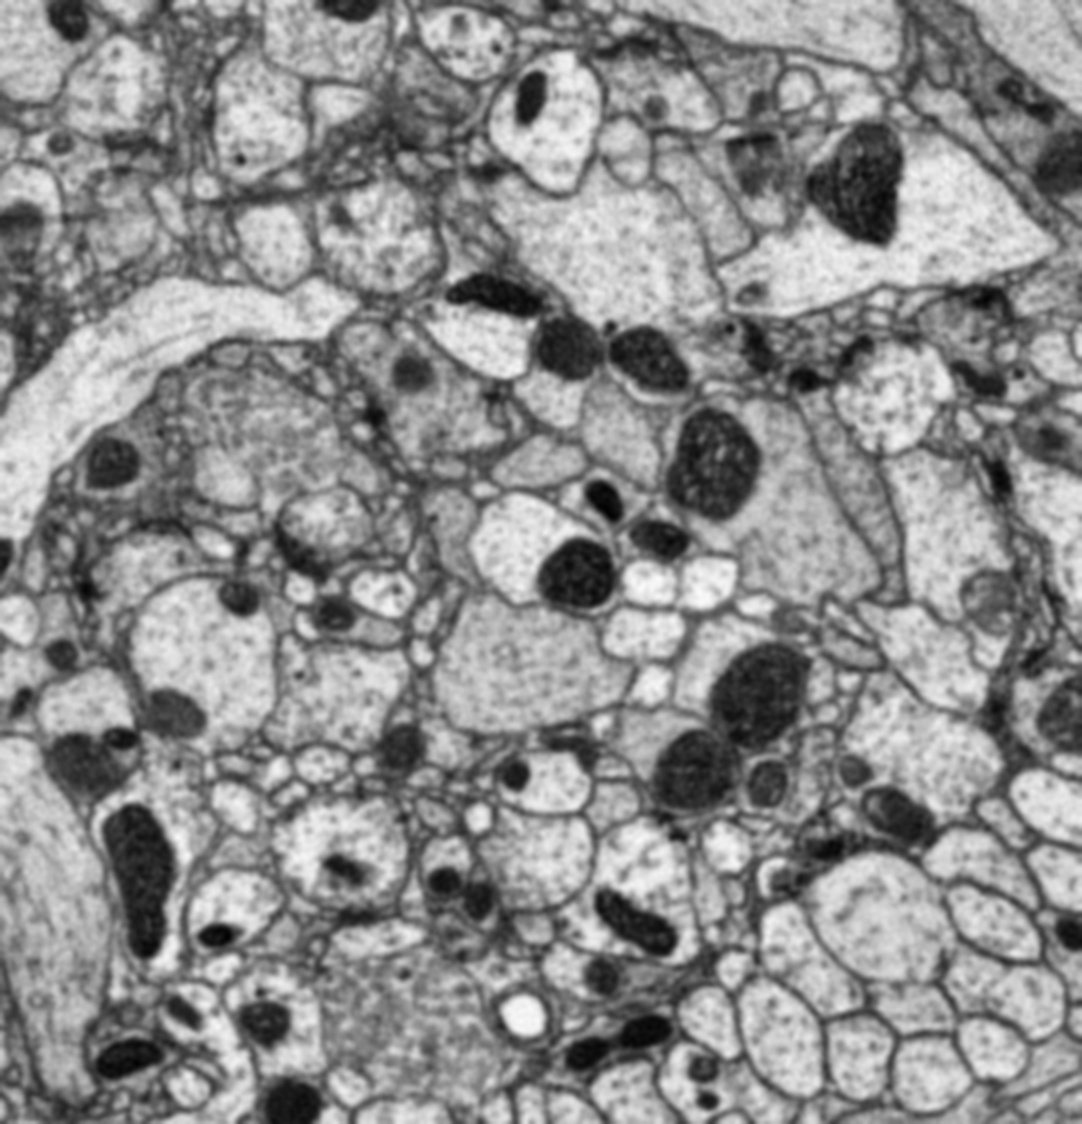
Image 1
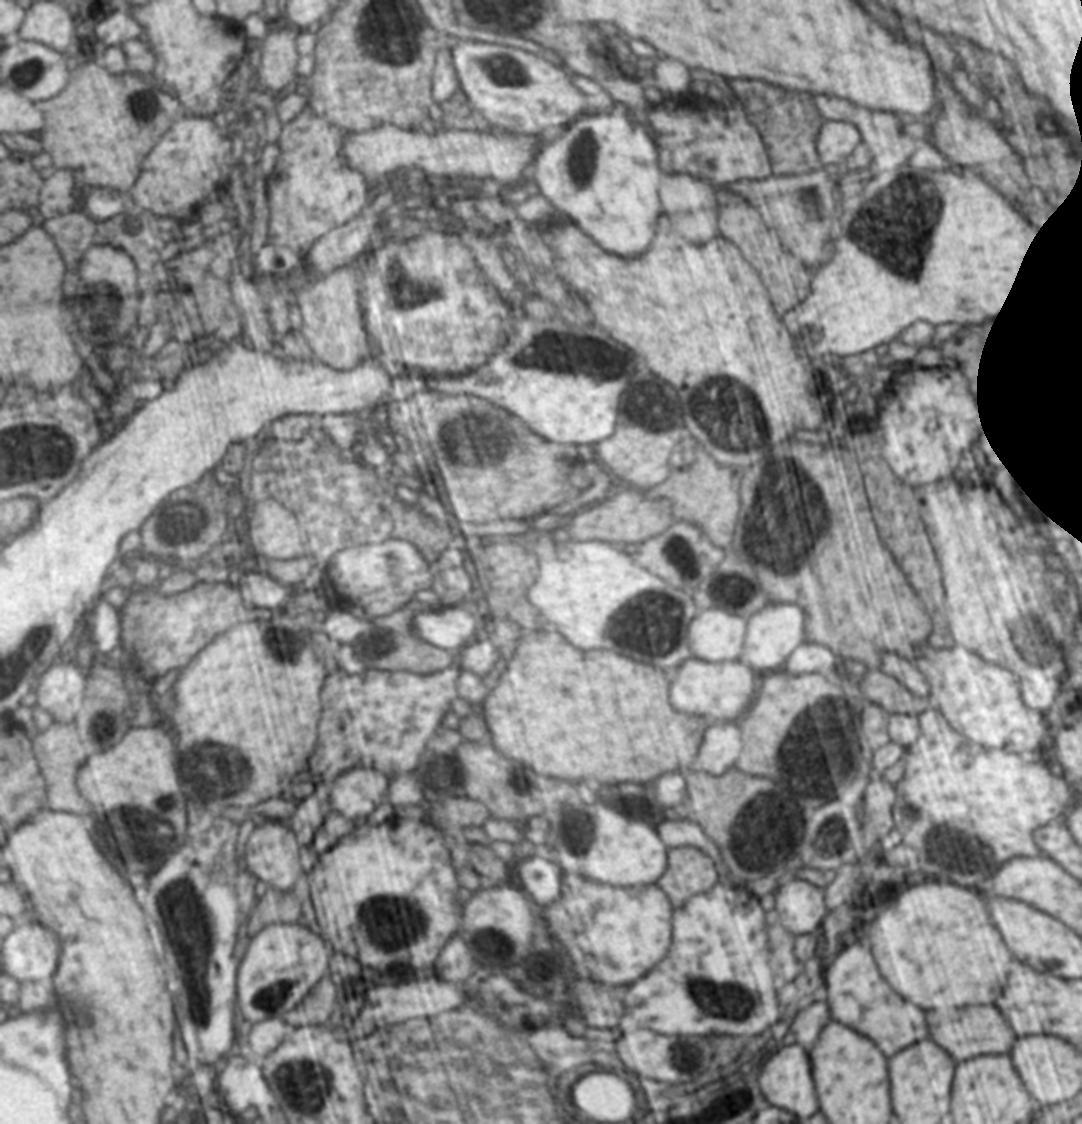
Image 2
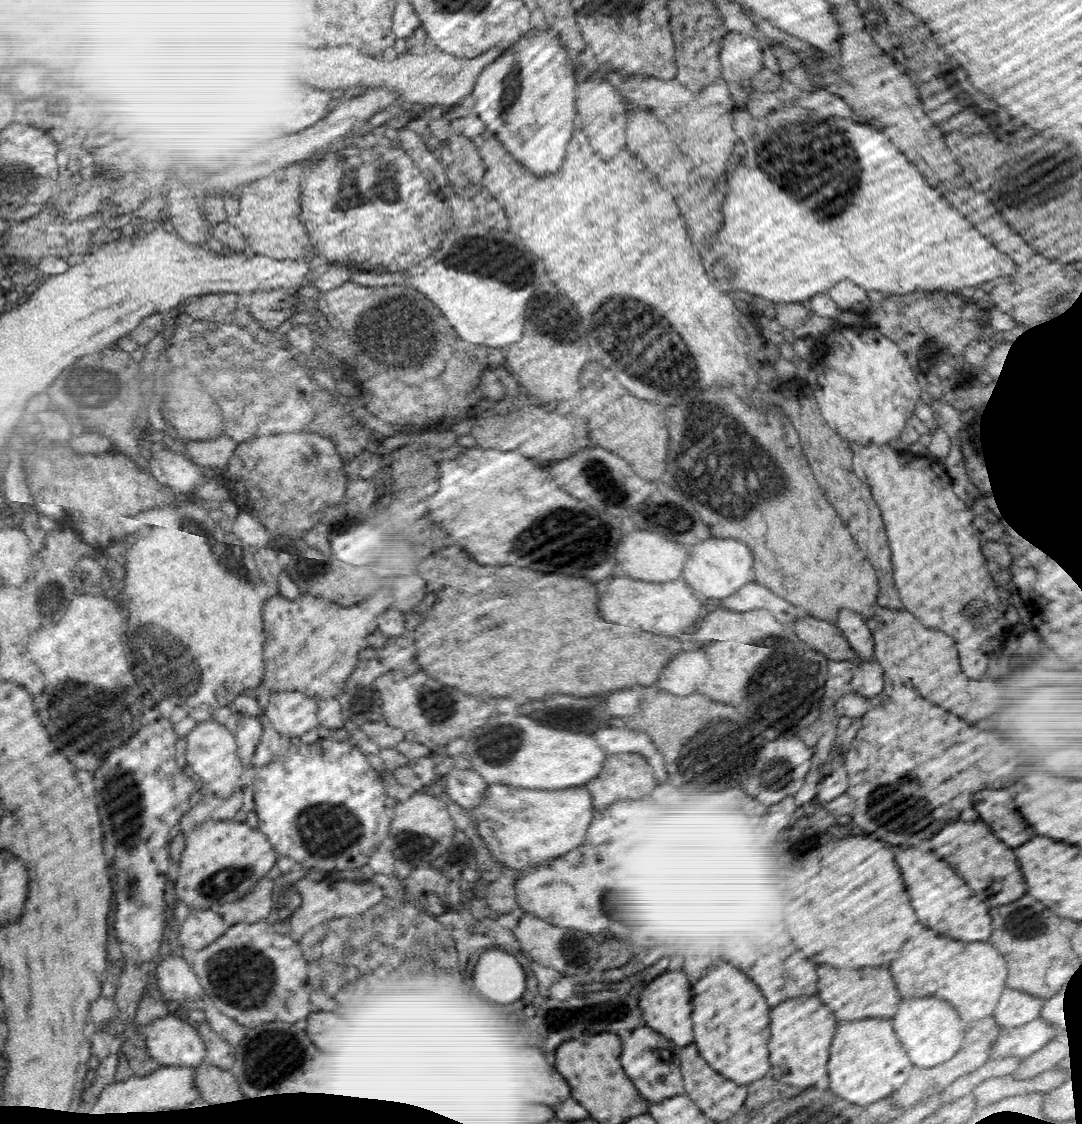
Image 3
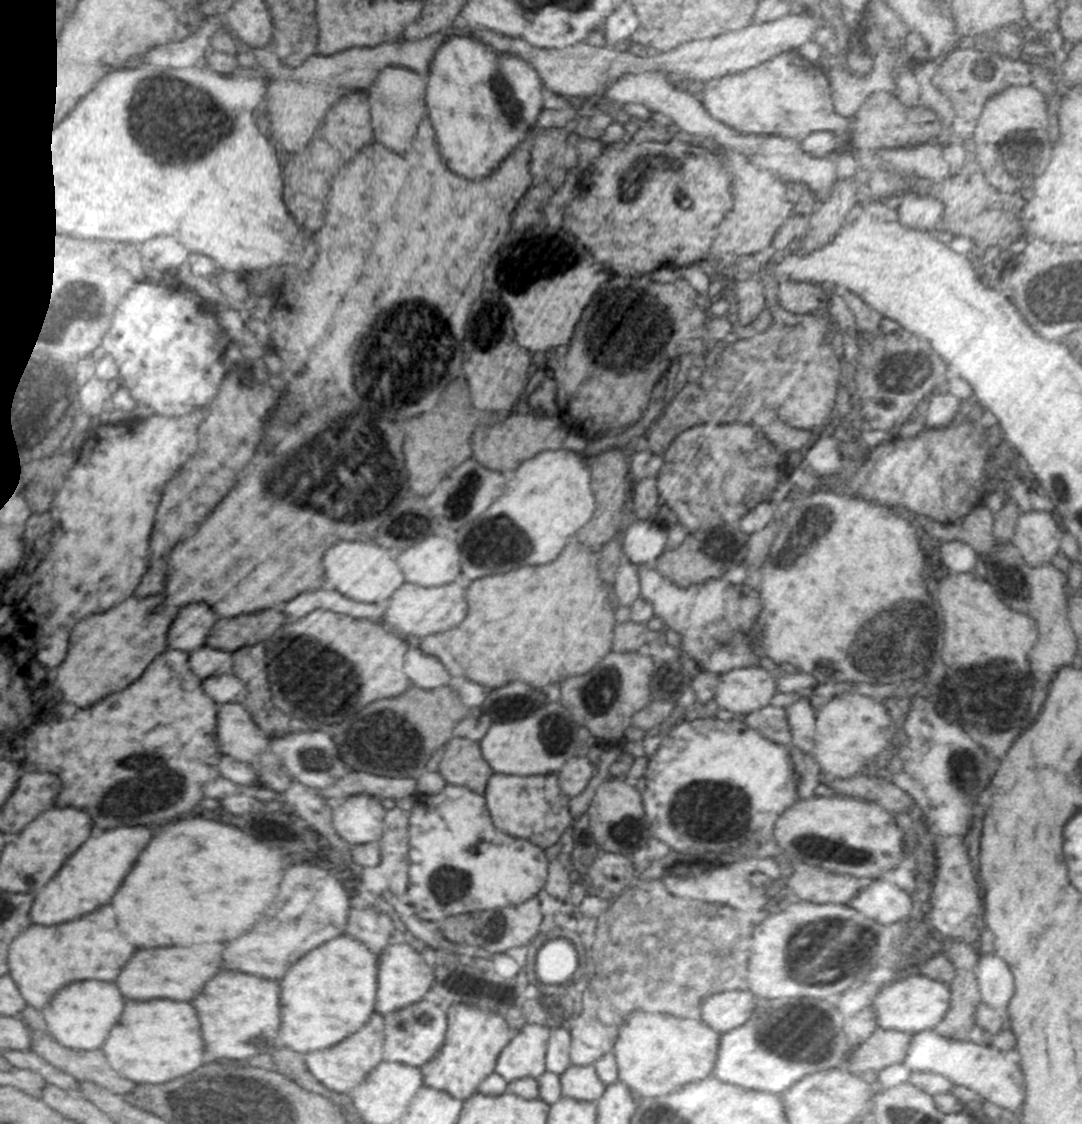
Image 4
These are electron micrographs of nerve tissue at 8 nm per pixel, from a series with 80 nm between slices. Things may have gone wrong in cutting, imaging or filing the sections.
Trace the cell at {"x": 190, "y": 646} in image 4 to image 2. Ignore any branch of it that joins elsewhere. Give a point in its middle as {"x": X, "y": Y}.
{"x": 904, "y": 669}

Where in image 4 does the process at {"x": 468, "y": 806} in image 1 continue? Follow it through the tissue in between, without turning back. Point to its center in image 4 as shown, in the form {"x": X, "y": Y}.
{"x": 573, "y": 777}

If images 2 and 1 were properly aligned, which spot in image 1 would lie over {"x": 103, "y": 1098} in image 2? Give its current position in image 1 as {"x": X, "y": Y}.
{"x": 39, "y": 1019}

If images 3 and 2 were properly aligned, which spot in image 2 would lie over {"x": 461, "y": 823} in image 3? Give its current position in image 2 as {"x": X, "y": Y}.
{"x": 548, "y": 926}

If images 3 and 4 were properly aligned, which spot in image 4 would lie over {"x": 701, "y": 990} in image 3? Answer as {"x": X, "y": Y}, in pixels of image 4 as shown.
{"x": 366, "y": 960}

